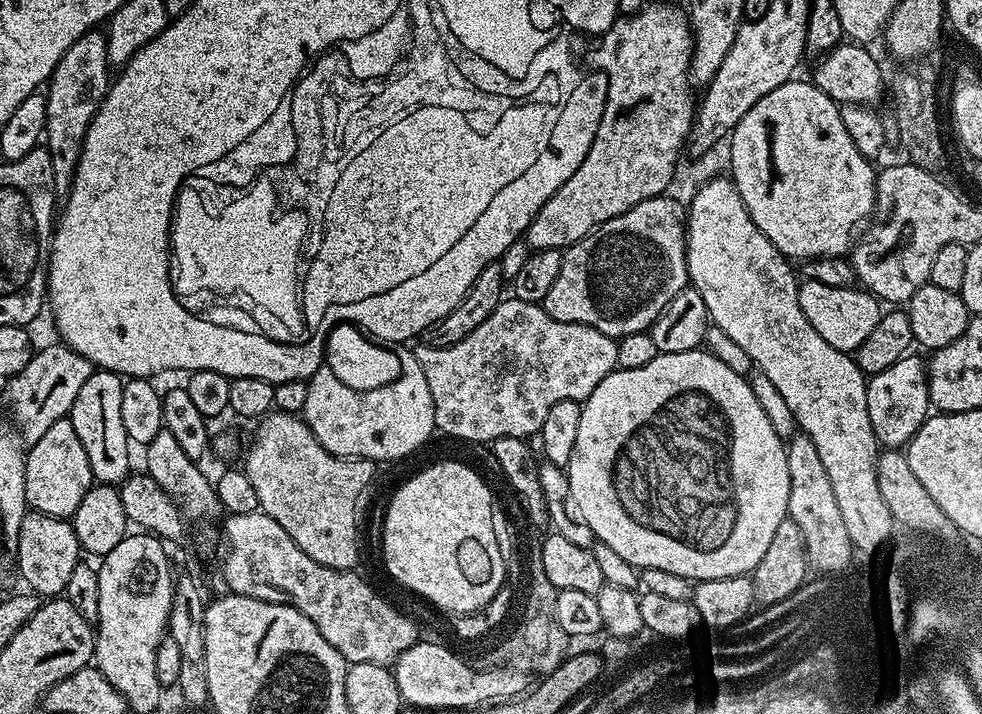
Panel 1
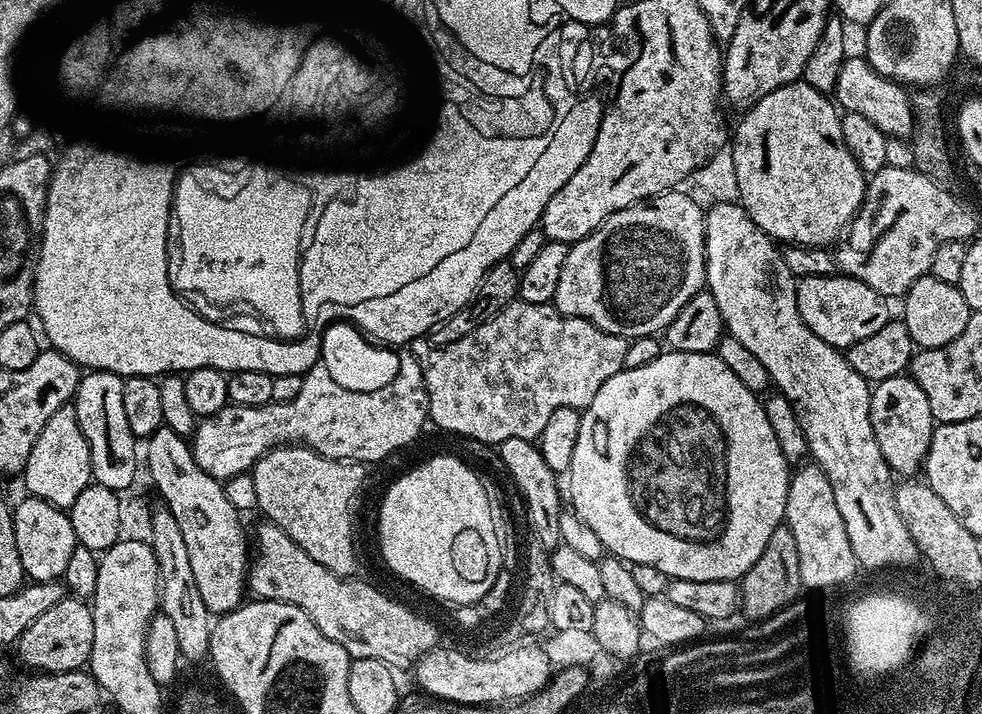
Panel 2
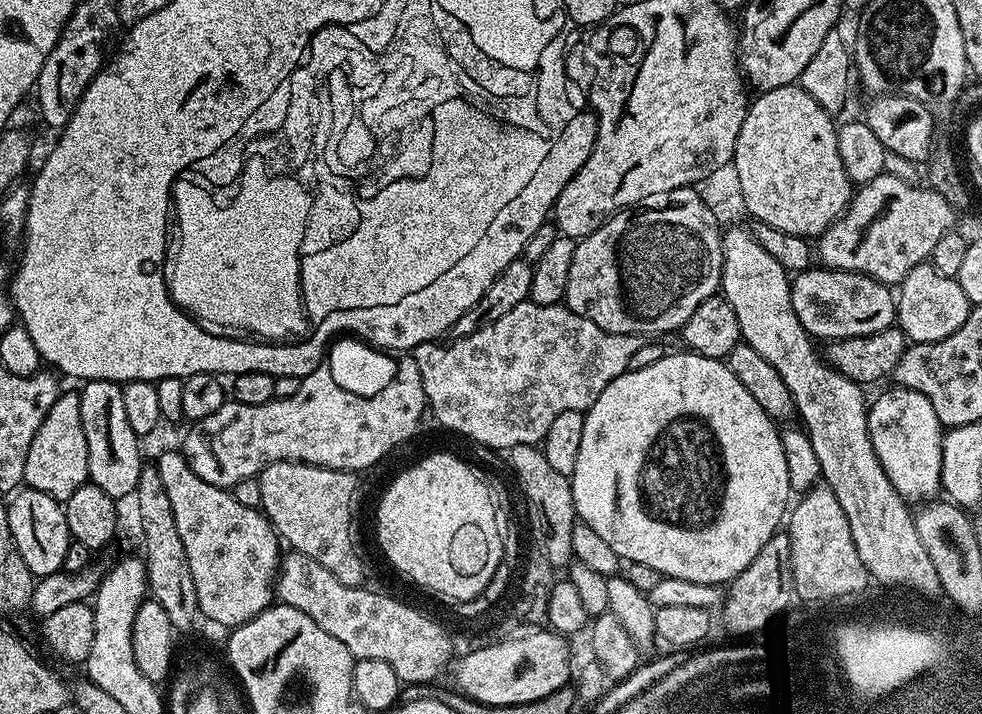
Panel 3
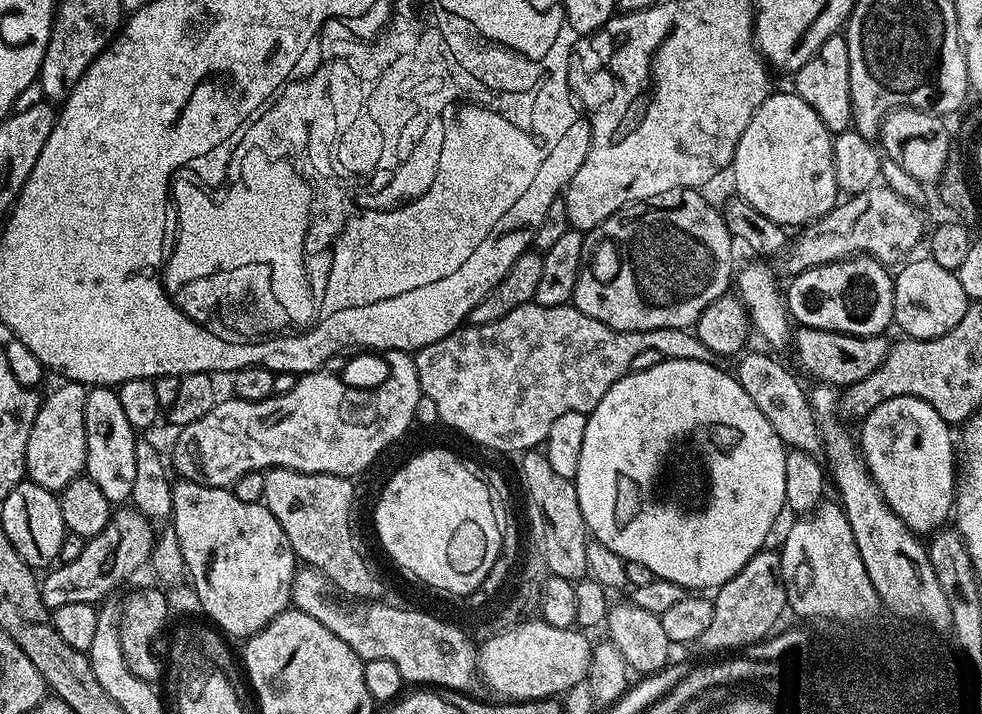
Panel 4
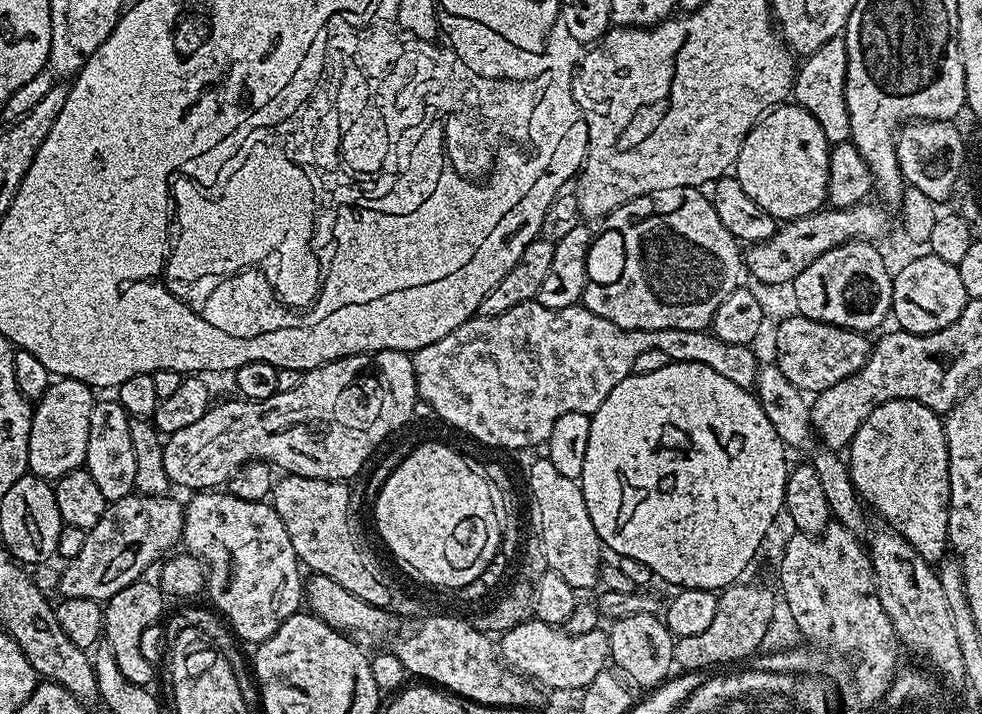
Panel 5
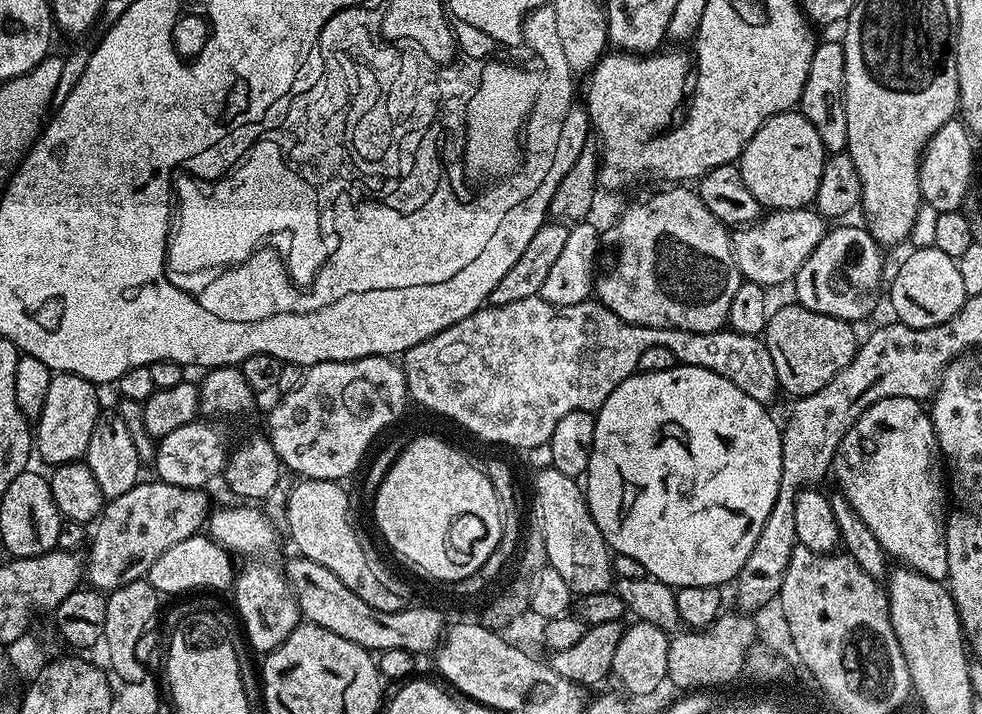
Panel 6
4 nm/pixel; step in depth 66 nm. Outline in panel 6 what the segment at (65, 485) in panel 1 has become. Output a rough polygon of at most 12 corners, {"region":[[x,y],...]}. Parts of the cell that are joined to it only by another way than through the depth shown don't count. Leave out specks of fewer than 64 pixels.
{"region":[[53,375],[34,422],[34,452],[75,464],[102,405],[97,385]]}

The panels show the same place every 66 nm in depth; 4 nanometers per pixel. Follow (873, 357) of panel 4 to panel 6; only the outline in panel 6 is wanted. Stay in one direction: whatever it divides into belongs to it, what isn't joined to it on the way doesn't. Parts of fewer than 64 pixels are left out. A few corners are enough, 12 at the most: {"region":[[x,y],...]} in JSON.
{"region":[[795,302],[762,333],[776,383],[809,396],[850,366],[851,323]]}

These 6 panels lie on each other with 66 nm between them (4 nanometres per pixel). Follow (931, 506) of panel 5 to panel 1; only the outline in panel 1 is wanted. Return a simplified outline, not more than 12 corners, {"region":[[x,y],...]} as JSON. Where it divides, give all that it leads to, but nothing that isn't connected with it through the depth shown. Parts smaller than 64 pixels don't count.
{"region":[[909,354],[871,376],[870,426],[907,445],[930,415],[925,361]]}

